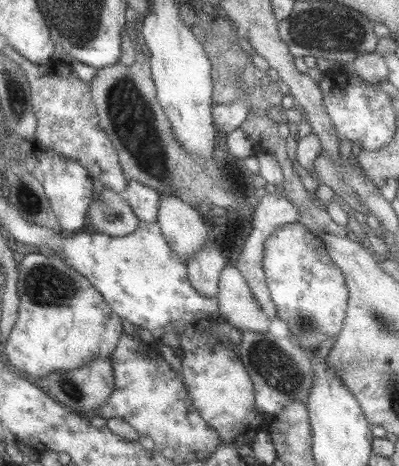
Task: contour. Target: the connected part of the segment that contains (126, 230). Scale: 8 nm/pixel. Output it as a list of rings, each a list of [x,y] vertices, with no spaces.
[[[105,188],[101,199],[93,197],[89,210],[89,230],[122,237],[136,231],[141,224],[133,212],[127,192]]]

